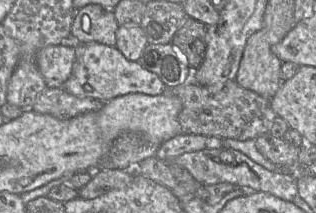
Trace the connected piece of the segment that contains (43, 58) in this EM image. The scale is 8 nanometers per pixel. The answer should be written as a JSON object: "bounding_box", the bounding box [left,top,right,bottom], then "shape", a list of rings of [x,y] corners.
{"bounding_box":[36,39,75,87],"shape":[[[72,39],[60,45],[42,48],[36,55],[37,65],[46,87],[62,87],[70,77],[75,61],[75,48]]]}

